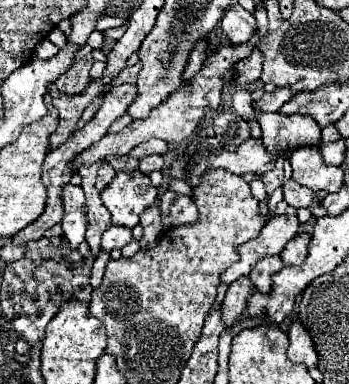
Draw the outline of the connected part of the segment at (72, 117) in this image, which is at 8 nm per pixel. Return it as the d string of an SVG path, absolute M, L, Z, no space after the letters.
M92 80L86 92L80 96L66 96L50 88L52 106L58 108L60 118L56 132L50 136L50 148L58 148L66 142L66 138L74 132L74 126L80 120L84 108L102 92L102 86L104 84L100 80Z

